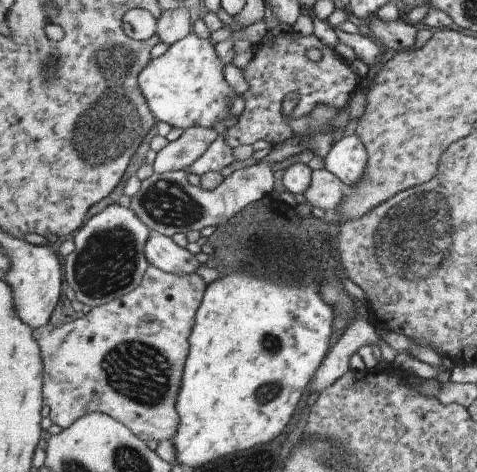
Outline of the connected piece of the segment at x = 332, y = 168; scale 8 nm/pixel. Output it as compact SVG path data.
M350 135L335 140L322 160L327 172L349 186L364 175L366 152L359 139Z

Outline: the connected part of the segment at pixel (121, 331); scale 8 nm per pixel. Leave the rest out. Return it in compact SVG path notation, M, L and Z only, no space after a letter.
M148 265L141 282L127 294L91 307L88 313L73 322L55 326L47 322L33 329L33 340L40 350L42 404L49 408L49 420L64 429L81 415L105 413L144 442L170 440L178 423L174 398L188 351L188 336L205 287L195 273L167 274Z

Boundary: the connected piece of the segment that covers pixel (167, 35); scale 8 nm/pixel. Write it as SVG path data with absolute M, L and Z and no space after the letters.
M179 2L176 9L162 11L156 20L154 34L158 36L158 42L171 46L175 41L189 34L189 15L186 8L182 8Z

